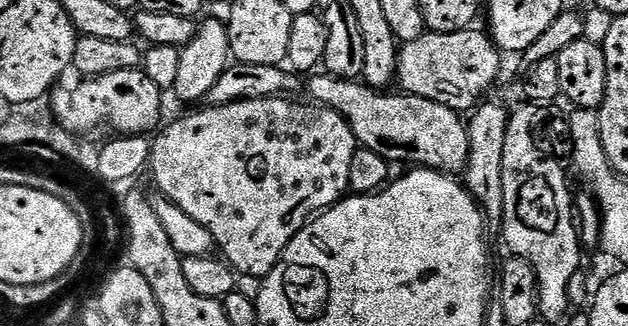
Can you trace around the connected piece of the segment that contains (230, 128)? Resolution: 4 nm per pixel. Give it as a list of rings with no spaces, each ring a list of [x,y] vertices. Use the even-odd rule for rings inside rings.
[[[281,95],[279,97],[250,99],[249,101],[235,101],[229,105],[200,107],[204,109],[178,118],[173,125],[166,126],[167,124],[165,124],[155,134],[152,141],[150,174],[152,173],[153,179],[156,180],[156,185],[160,188],[159,192],[167,197],[169,201],[178,203],[178,207],[182,207],[182,211],[186,211],[186,215],[190,215],[190,219],[202,223],[202,227],[206,227],[210,231],[210,235],[214,235],[217,250],[222,254],[223,260],[227,261],[237,274],[245,273],[261,279],[267,277],[268,272],[280,262],[280,257],[294,239],[294,235],[298,235],[298,231],[308,224],[310,218],[332,208],[337,201],[349,192],[350,161],[354,158],[354,153],[358,148],[356,136],[350,127],[350,123],[341,113],[333,109],[317,107],[312,103],[295,105],[294,102],[288,100],[292,99]]]

